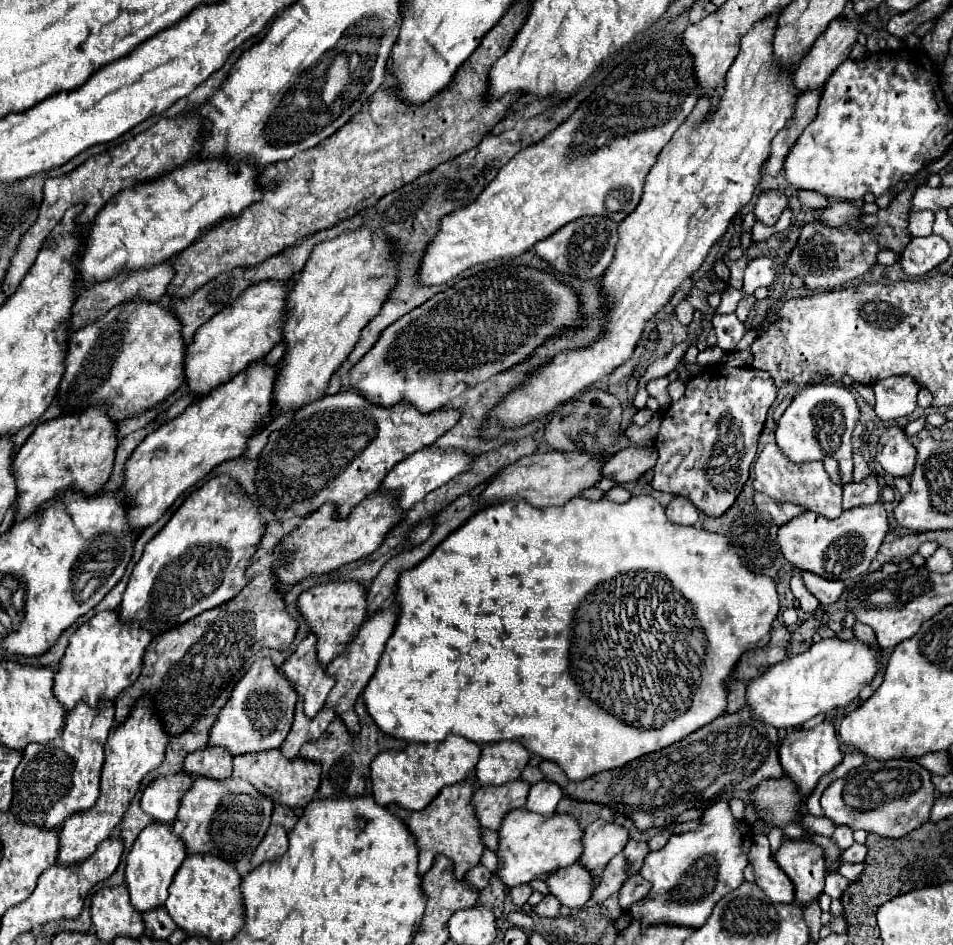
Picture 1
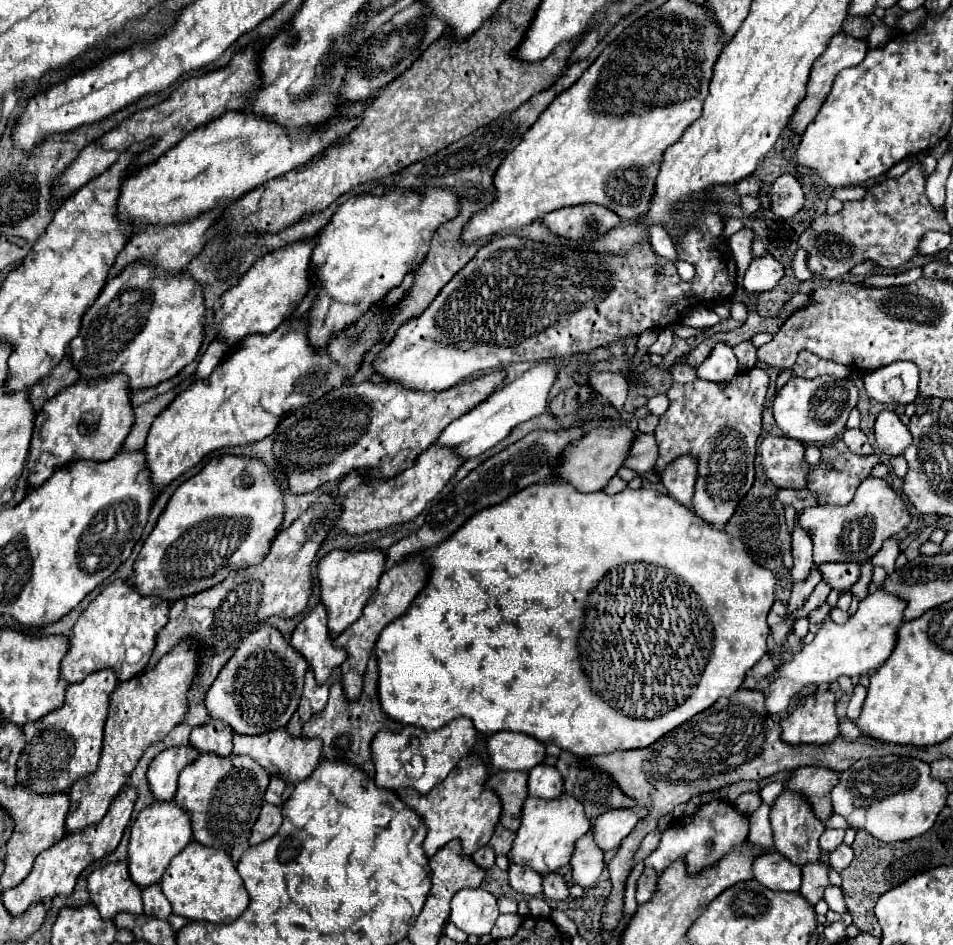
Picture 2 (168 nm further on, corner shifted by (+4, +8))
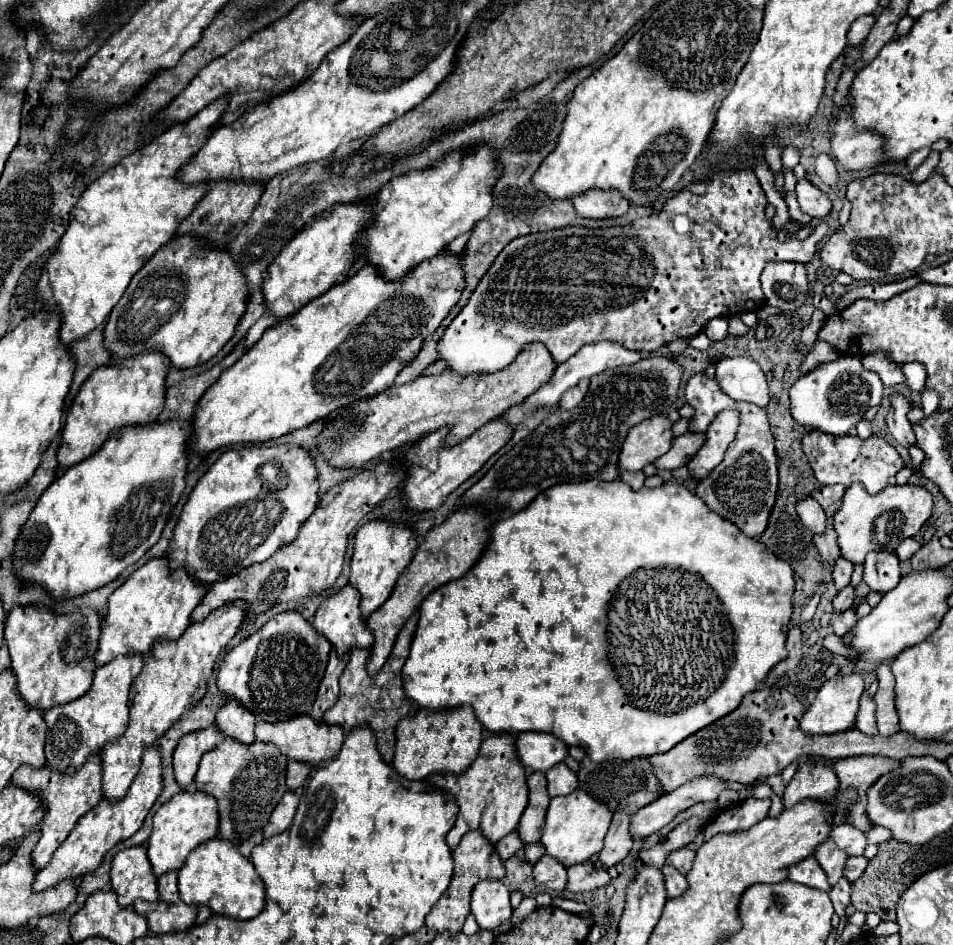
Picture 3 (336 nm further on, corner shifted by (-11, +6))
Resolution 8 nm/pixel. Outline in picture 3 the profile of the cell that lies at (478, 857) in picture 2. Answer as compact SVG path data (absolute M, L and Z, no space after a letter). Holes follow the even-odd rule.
M517 832L507 834L507 838L503 838L503 840L495 846L495 850L497 850L497 854L499 854L499 858L501 858L503 862L505 862L507 858L511 858L513 854L517 854L521 848L523 848L523 842L521 842L521 838L519 838Z

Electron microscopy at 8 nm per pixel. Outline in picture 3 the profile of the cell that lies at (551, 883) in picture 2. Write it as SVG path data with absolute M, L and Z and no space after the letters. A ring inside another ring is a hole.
M591 862L575 864L567 868L567 890L569 892L589 892L599 886L607 886L611 882L611 876L607 870L597 870Z

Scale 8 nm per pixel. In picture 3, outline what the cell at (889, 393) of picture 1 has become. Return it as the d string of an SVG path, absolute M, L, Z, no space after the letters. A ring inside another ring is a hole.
M911 362L911 364L903 364L903 376L905 376L905 382L903 386L911 392L923 392L925 390L925 380L927 380L927 370L923 364L917 364L917 362Z

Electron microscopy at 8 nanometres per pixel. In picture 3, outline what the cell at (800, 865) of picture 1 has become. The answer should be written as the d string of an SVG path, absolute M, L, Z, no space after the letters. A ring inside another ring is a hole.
M803 764L783 794L785 808L793 808L803 800L819 800L831 802L835 800L835 790L839 782L831 766L823 764Z

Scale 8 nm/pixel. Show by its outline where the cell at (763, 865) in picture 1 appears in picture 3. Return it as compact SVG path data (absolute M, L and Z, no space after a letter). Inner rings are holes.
M807 856L801 862L793 864L789 868L789 880L811 886L811 888L819 888L819 890L829 890L831 888L823 868L817 864L817 860L813 856Z

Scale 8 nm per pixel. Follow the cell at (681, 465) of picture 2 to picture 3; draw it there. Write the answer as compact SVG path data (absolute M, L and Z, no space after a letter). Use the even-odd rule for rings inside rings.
M723 410L723 412L717 414L717 418L707 428L707 434L705 434L707 440L705 440L705 444L687 462L689 474L695 480L701 480L701 478L709 476L711 470L721 464L727 446L735 438L737 426L739 426L739 418L737 418L735 410Z

